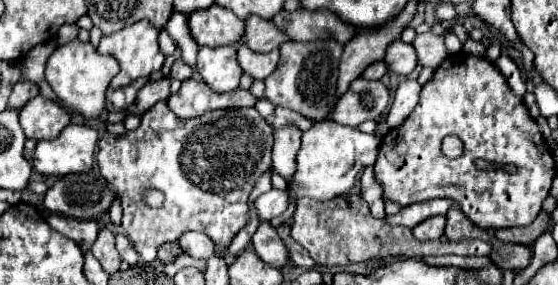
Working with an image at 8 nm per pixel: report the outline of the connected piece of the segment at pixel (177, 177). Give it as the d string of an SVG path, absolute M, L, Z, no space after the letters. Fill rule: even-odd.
M162 100L162 102L158 102L156 106L152 106L144 116L142 116L142 124L132 132L132 130L128 130L126 134L122 134L122 136L114 136L114 134L104 134L102 138L100 138L100 142L98 142L98 154L96 154L96 160L98 160L98 166L100 166L100 174L106 178L106 182L108 184L112 184L114 188L116 188L116 192L120 194L120 206L122 206L122 212L124 212L124 216L122 216L122 228L124 228L124 234L132 240L132 244L134 244L134 248L138 250L138 254L140 254L140 258L144 260L144 262L152 262L154 258L156 258L156 250L164 244L164 242L174 242L174 240L178 240L184 232L190 232L190 230L194 230L194 232L204 232L206 236L210 236L212 240L214 240L214 244L216 244L216 256L224 256L226 254L226 250L228 250L228 246L232 244L232 240L234 240L234 236L248 224L248 220L250 220L250 206L248 206L248 196L250 196L250 192L252 192L252 188L254 188L254 184L256 184L256 180L260 178L260 174L264 172L264 170L268 170L270 166L272 166L272 160L270 160L270 154L272 154L272 132L274 132L274 128L266 122L266 120L262 120L262 116L258 114L258 110L256 108L230 108L230 110L212 110L212 112L208 112L208 114L204 114L204 116L200 116L200 118L192 118L192 120L180 120L170 108L168 108L168 104ZM144 188L160 188L160 190L164 190L164 194L166 194L166 202L164 202L164 206L162 208L148 208L142 200L140 200L140 194L142 194L142 190Z

